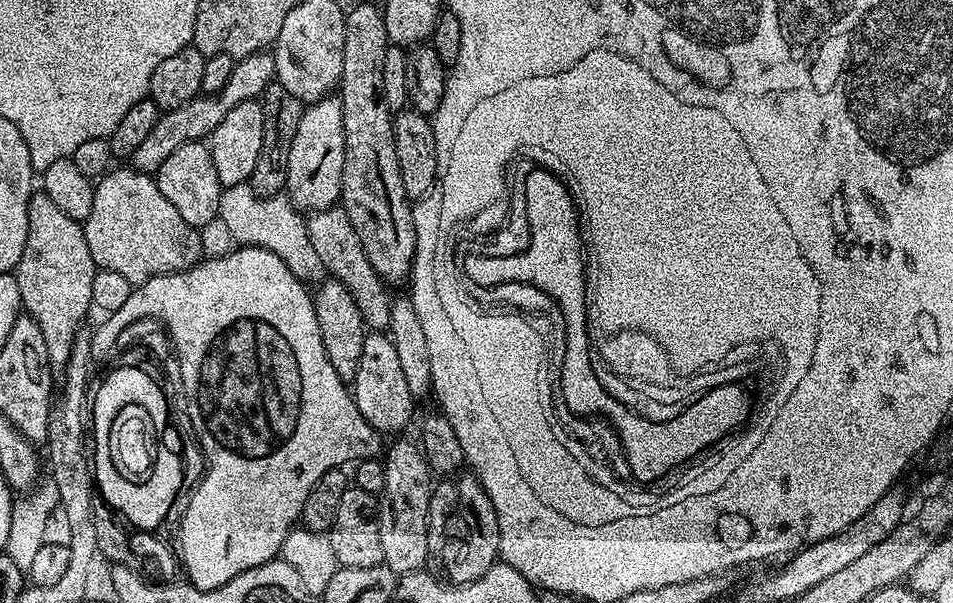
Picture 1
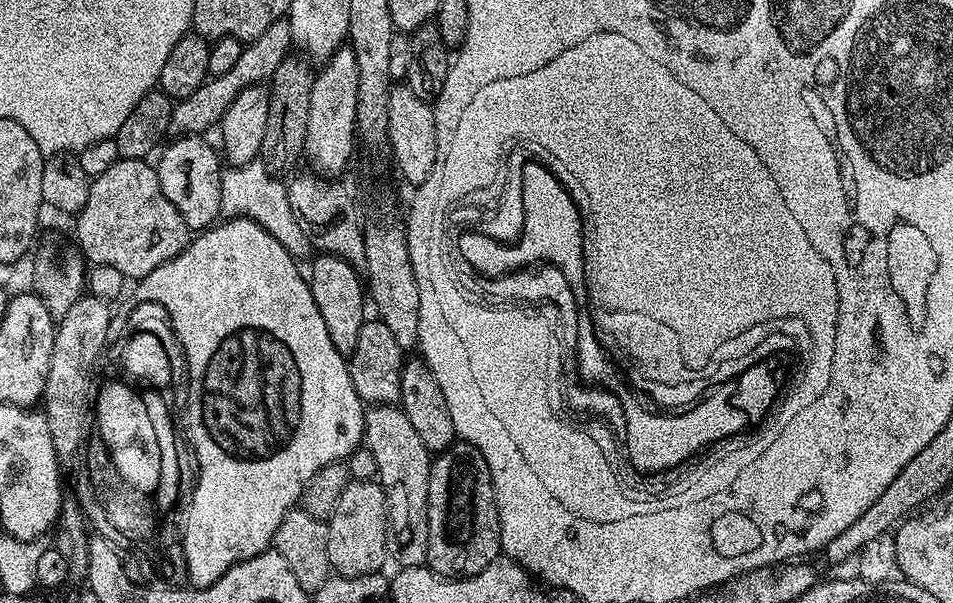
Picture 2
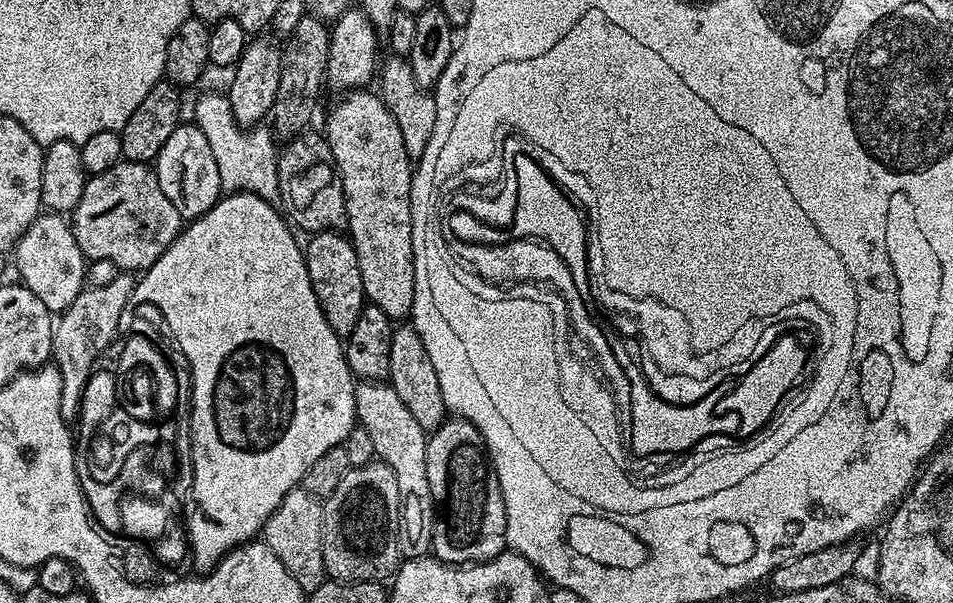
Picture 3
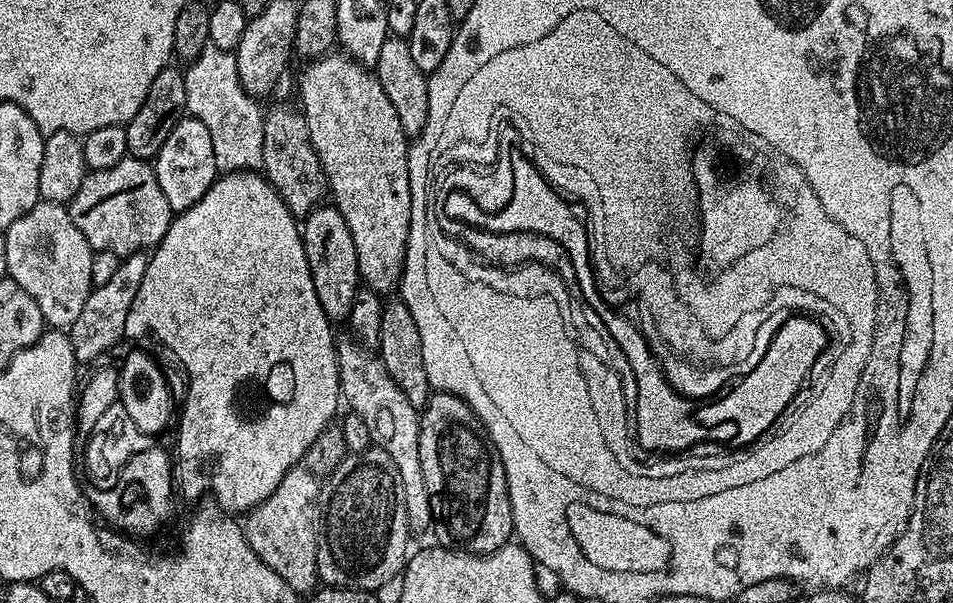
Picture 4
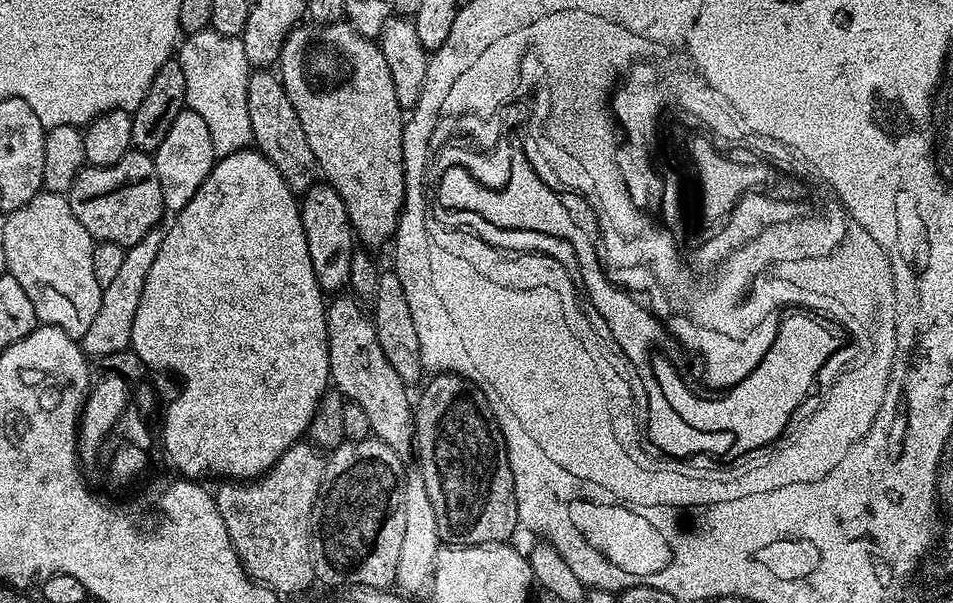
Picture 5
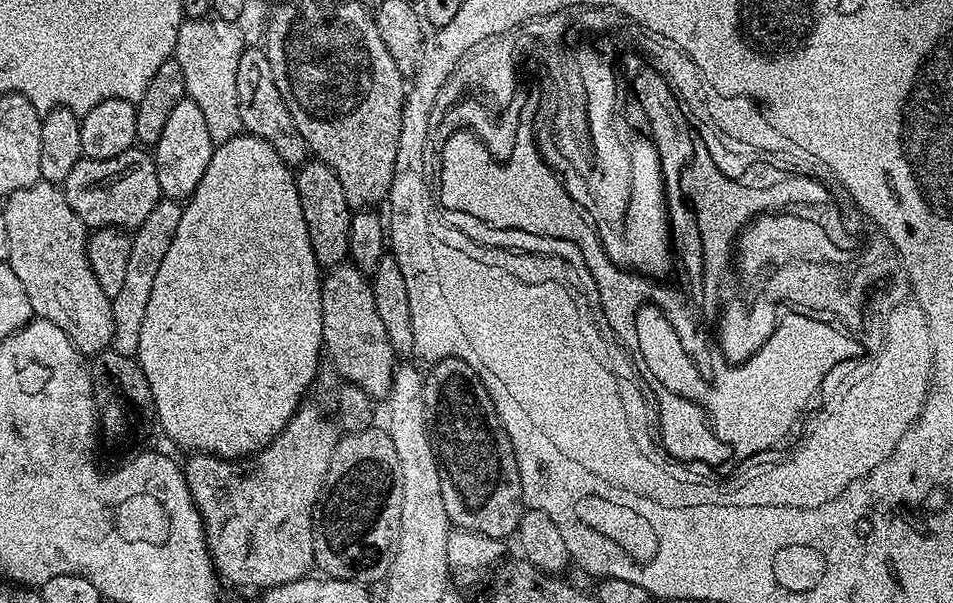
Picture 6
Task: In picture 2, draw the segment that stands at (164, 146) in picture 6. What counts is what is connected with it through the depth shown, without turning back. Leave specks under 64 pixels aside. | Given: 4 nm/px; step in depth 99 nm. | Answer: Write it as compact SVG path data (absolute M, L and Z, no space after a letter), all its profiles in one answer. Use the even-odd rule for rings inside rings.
M203 135L173 139L173 144L159 153L160 161L154 164L162 194L174 202L174 210L182 214L182 222L186 222L189 230L207 230L217 223L221 215L219 190L222 160L217 149L212 149L204 140L207 139Z

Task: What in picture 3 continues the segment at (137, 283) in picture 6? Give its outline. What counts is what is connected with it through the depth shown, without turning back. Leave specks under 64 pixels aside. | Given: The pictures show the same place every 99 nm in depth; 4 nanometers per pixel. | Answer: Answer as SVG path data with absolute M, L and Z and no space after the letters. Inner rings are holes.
M121 274L106 286L85 287L83 292L70 302L68 309L59 313L52 334L54 363L62 374L62 418L75 421L80 415L80 404L87 380L96 368L96 360L106 346L117 339L120 315L128 308L128 300L134 296L134 280L131 275Z

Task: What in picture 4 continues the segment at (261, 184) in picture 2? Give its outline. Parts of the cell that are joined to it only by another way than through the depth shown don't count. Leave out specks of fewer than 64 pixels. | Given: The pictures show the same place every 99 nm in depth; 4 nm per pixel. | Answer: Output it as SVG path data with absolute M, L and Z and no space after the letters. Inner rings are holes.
M208 45L196 60L191 61L187 65L184 77L186 78L187 113L193 119L202 121L206 130L209 130L217 171L223 174L226 172L255 171L259 169L262 166L262 143L265 133L264 112L258 106L259 101L249 95L245 88L241 86L235 55Z

